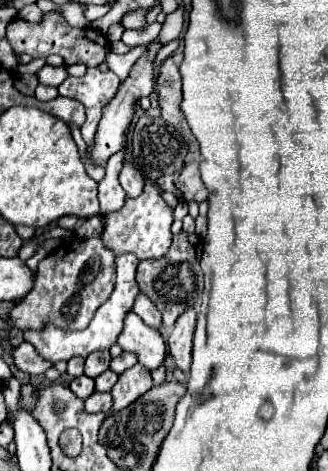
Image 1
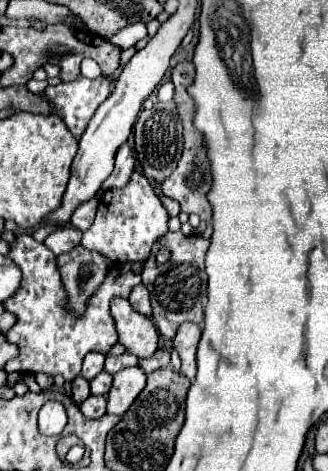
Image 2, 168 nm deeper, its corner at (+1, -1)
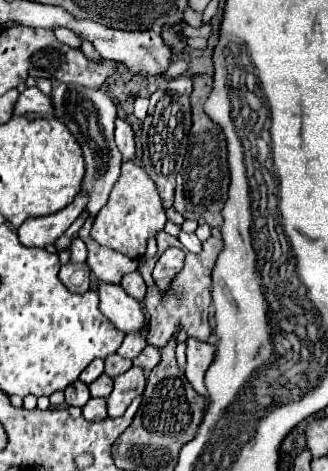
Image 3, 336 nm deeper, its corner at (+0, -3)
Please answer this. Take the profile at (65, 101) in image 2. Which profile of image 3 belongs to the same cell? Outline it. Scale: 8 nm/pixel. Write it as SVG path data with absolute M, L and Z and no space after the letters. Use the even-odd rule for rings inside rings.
M28 87L26 91L20 93L18 103L14 107L14 115L24 115L24 113L36 113L42 117L52 117L54 115L54 103L50 95L44 95L38 87Z

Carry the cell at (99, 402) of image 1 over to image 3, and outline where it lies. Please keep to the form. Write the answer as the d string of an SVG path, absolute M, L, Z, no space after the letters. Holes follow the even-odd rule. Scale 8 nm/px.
M90 399L84 407L84 419L88 421L98 421L98 419L104 419L106 417L106 399Z

